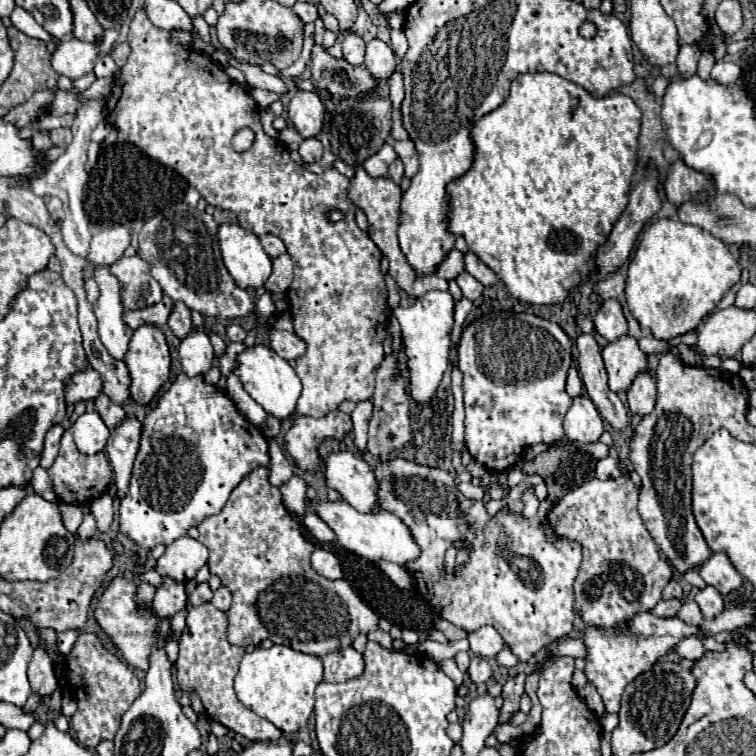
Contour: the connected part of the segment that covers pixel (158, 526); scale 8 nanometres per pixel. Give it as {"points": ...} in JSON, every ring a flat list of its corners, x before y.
{"points":[[180,372,142,422,142,438,130,486,120,502,120,528,144,550,152,550,158,544,170,546,180,536,186,536,188,528,218,514,242,478,254,468,268,464,270,454,266,436,242,416,236,402,218,386,208,384,202,374,190,378]]}

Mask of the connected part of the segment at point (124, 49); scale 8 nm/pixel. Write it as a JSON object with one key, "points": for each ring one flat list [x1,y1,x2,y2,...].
{"points":[[120,42,120,44,110,52,112,60,114,60,118,66,124,66,124,62,126,62,128,54,130,54,130,46,128,46,126,42]]}

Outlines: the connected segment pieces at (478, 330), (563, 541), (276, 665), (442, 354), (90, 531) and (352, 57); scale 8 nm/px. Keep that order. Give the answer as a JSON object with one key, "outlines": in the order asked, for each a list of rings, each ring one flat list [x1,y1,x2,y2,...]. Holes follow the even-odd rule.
{"outlines":[[[502,312,490,314,490,324,468,324,462,330,458,346,458,366,464,372,464,406,466,406,466,448,474,460,482,462,488,472,500,472,514,466,520,452,538,442,554,444,564,436,564,416,572,406,566,394,566,374,572,364,572,342,558,324,534,314]],[[392,458,386,462,378,462,374,468,374,476,380,490,380,508,396,514,396,518,400,518,412,530,412,538,416,538,416,544,420,546,420,558,416,558,416,562,408,562,408,566,402,568,410,572,418,594,434,606,440,618,452,622,466,632,474,632,484,624,494,626,520,662,528,662,544,646,566,636,572,630,572,584,582,560,578,542,572,542,564,536,548,540,546,528,542,524,532,524,522,514,514,514,504,508,490,518,484,502,470,500,462,492,458,492,456,478,448,470,420,466,404,458],[450,546,468,548,468,562,464,566,456,566,452,572,444,570,444,556]],[[272,646,268,650,254,648,244,654,240,670,234,678,238,700,270,720,284,734,296,734,306,726,314,708,314,688,322,680,322,662,318,656,296,652,290,646]],[[426,292,424,296,416,298,416,302,408,308,398,306,394,310,402,326,402,340,404,340,404,354,408,360,410,372,410,396,420,404,430,404,436,396,438,384,442,374,448,368,448,348,450,348,450,330,454,324,454,300,450,292]],[[84,504,84,506,82,506,82,510,84,510,84,522,82,522,82,524,80,524,80,528,76,530,76,534,78,534,80,538,90,538,90,536,94,536,94,534,96,534,96,520,94,520,92,510,90,510,90,506,88,506,88,504]],[[348,34,346,40,342,42,342,54,344,54,344,60,352,66,360,66,364,62,364,40,356,34]]]}

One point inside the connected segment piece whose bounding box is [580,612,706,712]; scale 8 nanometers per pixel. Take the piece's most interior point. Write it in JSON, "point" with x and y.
{"point":[613,659]}

